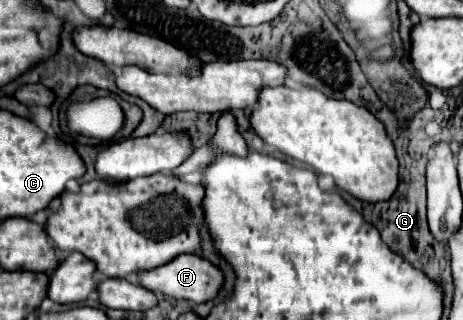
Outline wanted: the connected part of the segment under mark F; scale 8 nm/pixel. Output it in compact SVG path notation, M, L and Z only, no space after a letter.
M180 254L160 268L152 268L148 272L138 272L136 278L138 278L140 286L144 286L156 294L164 294L174 300L184 298L184 300L192 300L196 304L202 304L202 302L214 298L220 284L222 284L220 270L196 254Z

